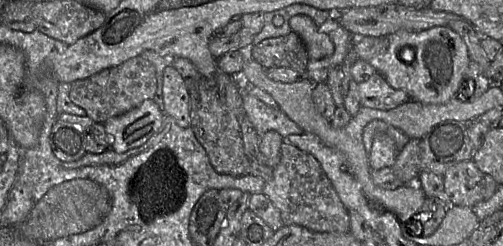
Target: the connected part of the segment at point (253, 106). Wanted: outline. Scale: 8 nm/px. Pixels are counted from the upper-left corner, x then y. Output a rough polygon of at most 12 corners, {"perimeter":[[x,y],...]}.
{"perimeter":[[237,79],[242,113],[259,136],[271,130],[284,139],[304,133],[278,106],[250,95]]}

